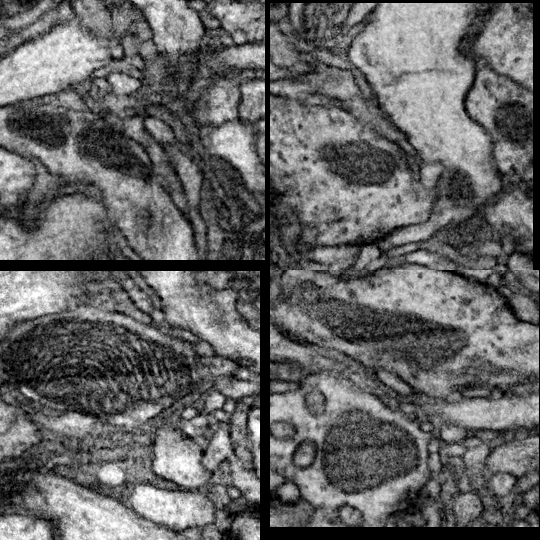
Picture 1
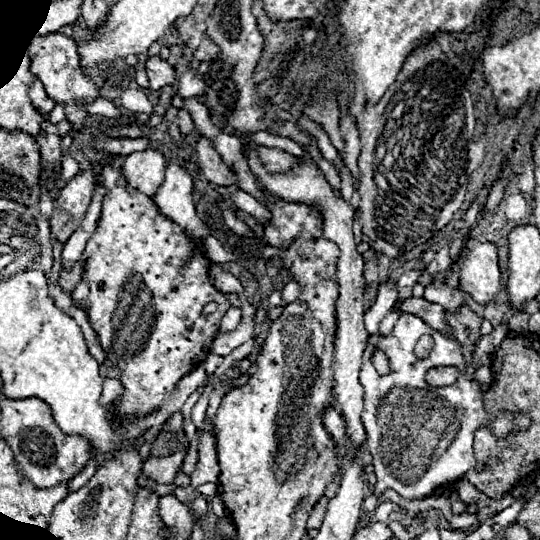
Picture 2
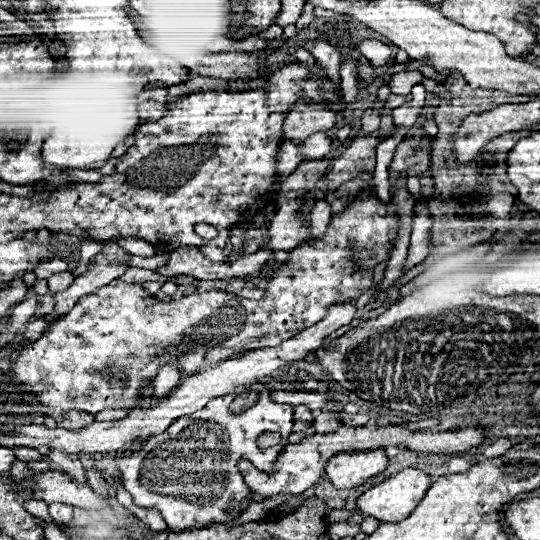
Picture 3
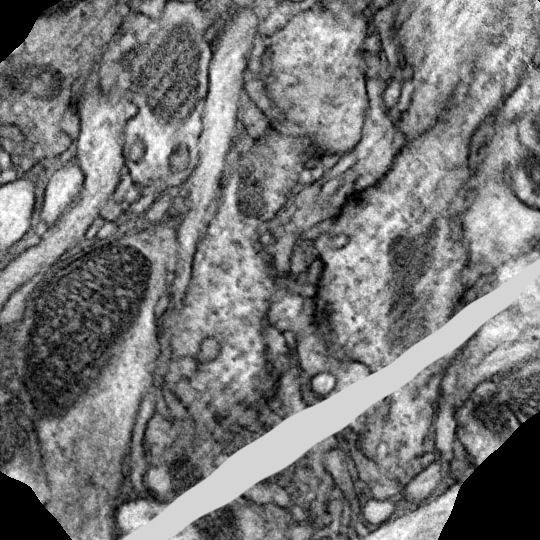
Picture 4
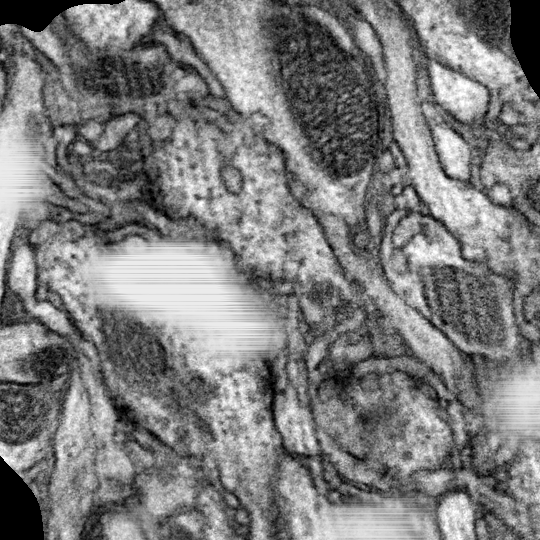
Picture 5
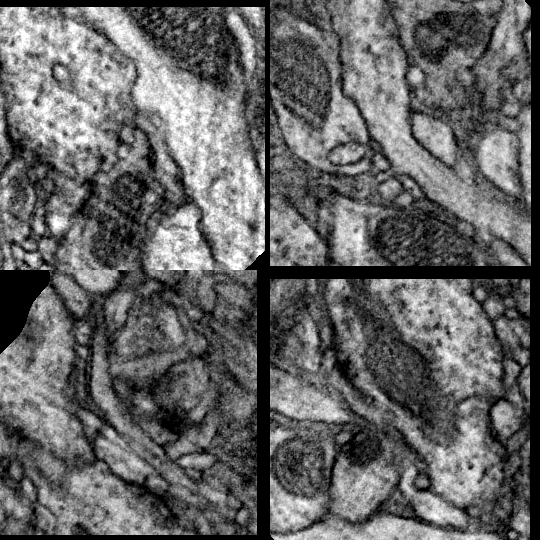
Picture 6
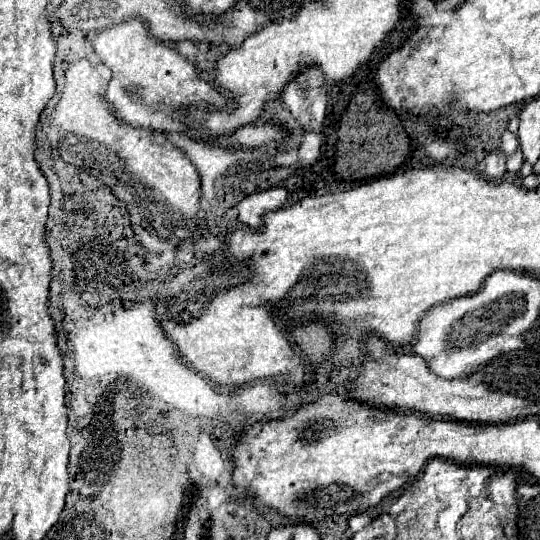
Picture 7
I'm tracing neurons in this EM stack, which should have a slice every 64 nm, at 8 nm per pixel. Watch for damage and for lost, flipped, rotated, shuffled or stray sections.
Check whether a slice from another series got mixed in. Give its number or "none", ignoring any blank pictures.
7

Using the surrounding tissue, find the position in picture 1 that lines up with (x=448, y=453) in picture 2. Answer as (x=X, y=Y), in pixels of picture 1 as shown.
(x=373, y=489)

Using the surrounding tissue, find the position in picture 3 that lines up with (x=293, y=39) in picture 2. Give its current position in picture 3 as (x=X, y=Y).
(x=488, y=190)

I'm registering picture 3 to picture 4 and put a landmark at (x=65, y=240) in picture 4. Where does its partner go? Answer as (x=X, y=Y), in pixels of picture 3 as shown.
(x=385, y=432)

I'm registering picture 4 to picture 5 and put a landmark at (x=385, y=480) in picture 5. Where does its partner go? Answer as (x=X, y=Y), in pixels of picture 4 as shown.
(x=367, y=45)

